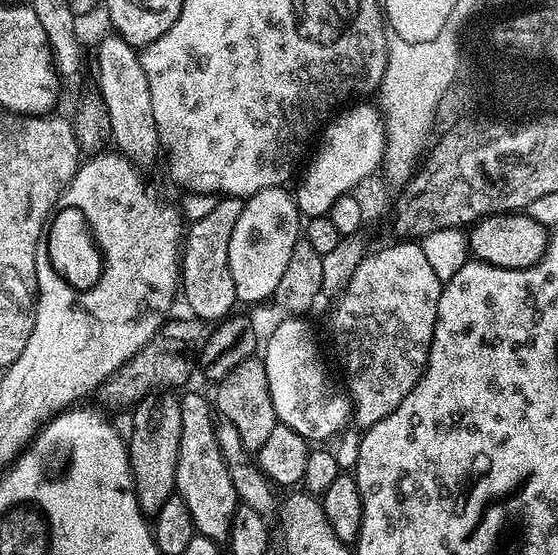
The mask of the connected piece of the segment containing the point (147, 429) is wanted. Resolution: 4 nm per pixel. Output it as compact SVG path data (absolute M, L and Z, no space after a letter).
M162 390L138 399L131 412L133 428L127 434L129 464L141 511L147 517L152 517L163 509L163 501L175 494L177 486L179 433L183 433L181 400L172 390Z

